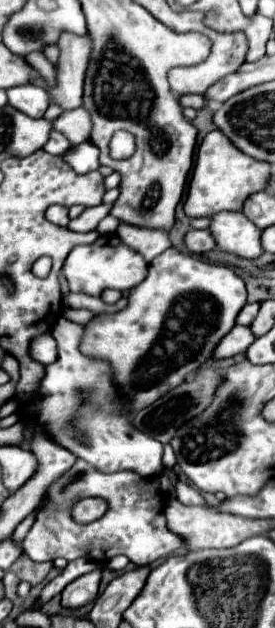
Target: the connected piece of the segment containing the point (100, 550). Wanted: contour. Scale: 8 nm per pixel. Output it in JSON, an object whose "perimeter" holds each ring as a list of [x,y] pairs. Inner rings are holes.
{"perimeter":[[[78,459],[68,473],[46,489],[46,497],[36,511],[36,521],[26,535],[22,549],[36,563],[54,561],[56,557],[68,561],[82,557],[104,565],[116,555],[126,555],[134,565],[148,565],[184,547],[182,537],[166,529],[166,503],[168,497],[160,489],[158,477],[138,477],[138,473],[130,471],[102,473]],[[86,497],[102,497],[108,503],[106,513],[94,523],[78,523],[72,519],[72,507]]]}

